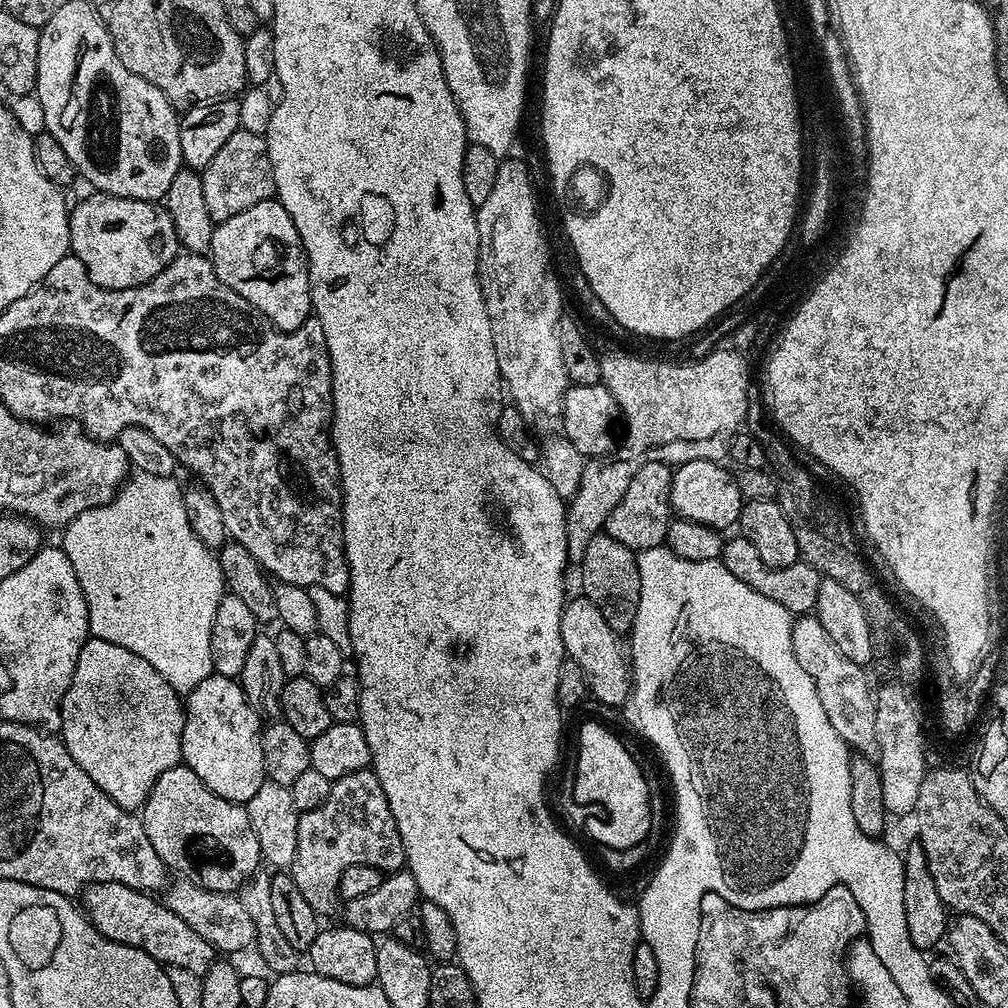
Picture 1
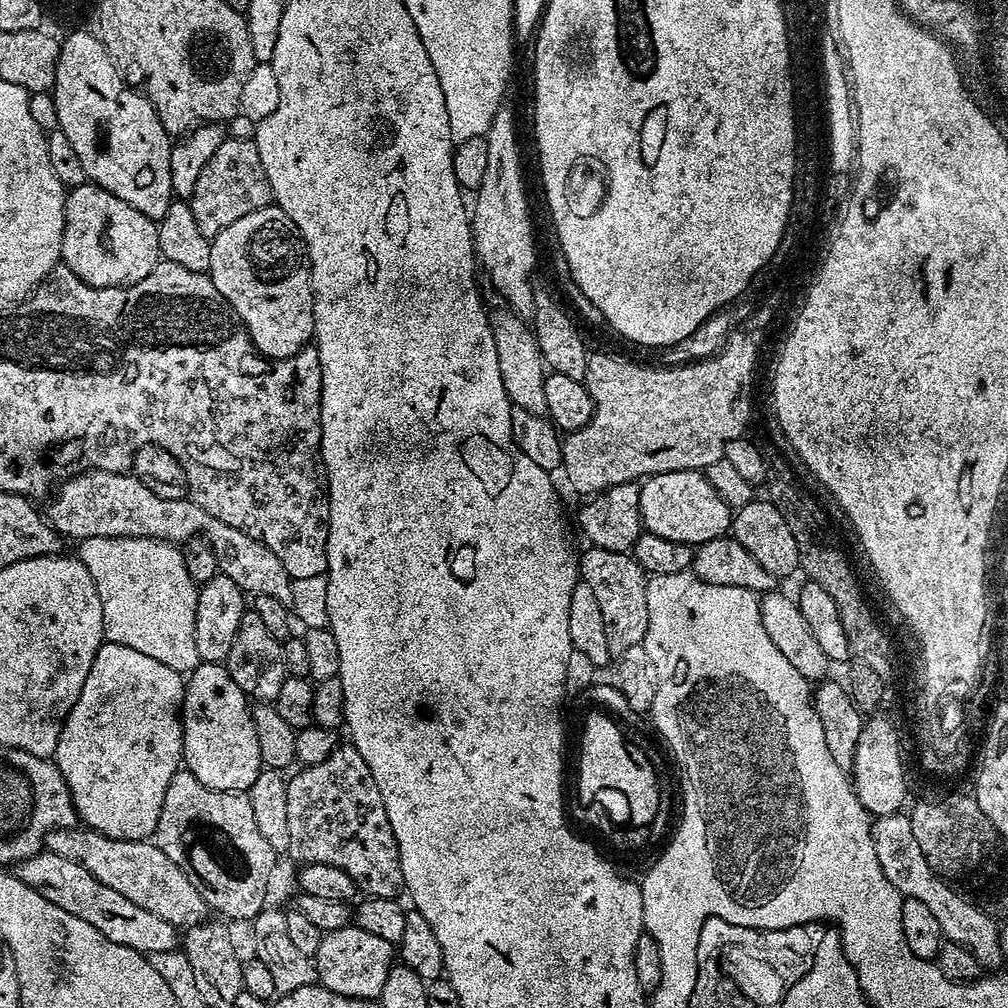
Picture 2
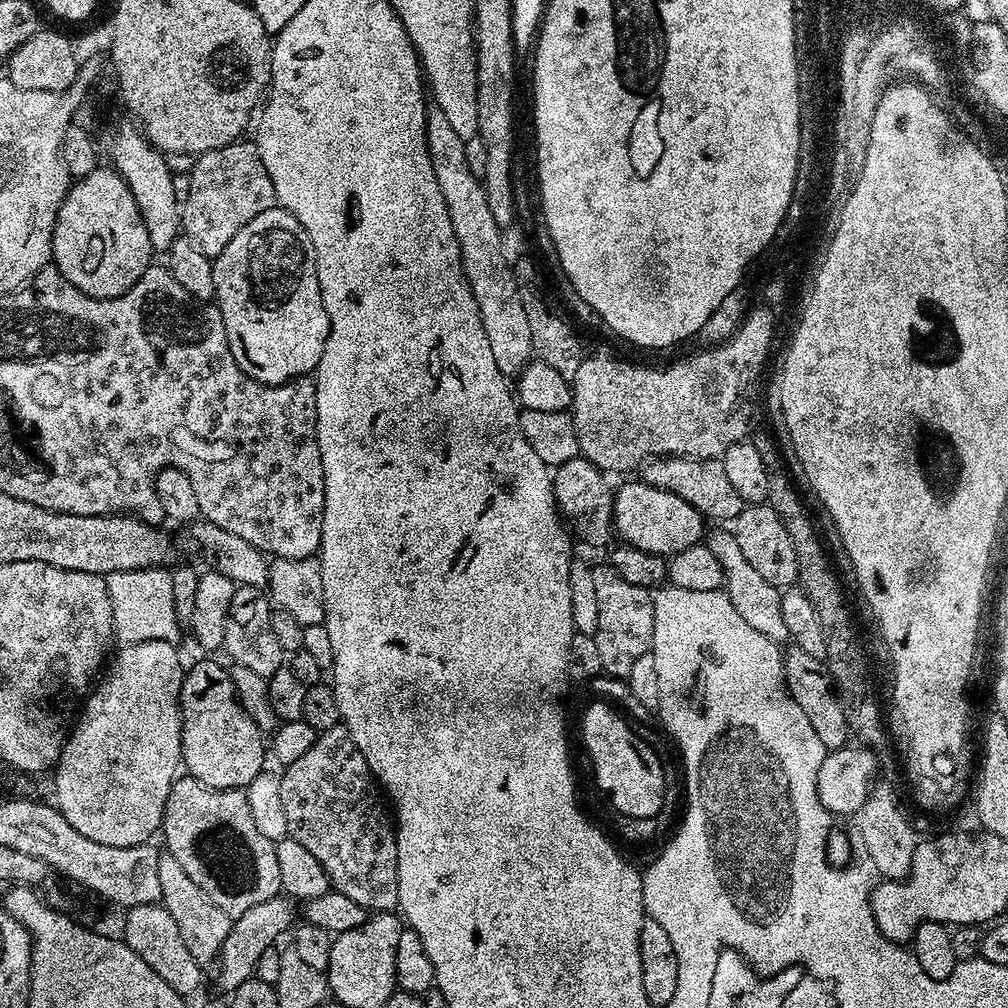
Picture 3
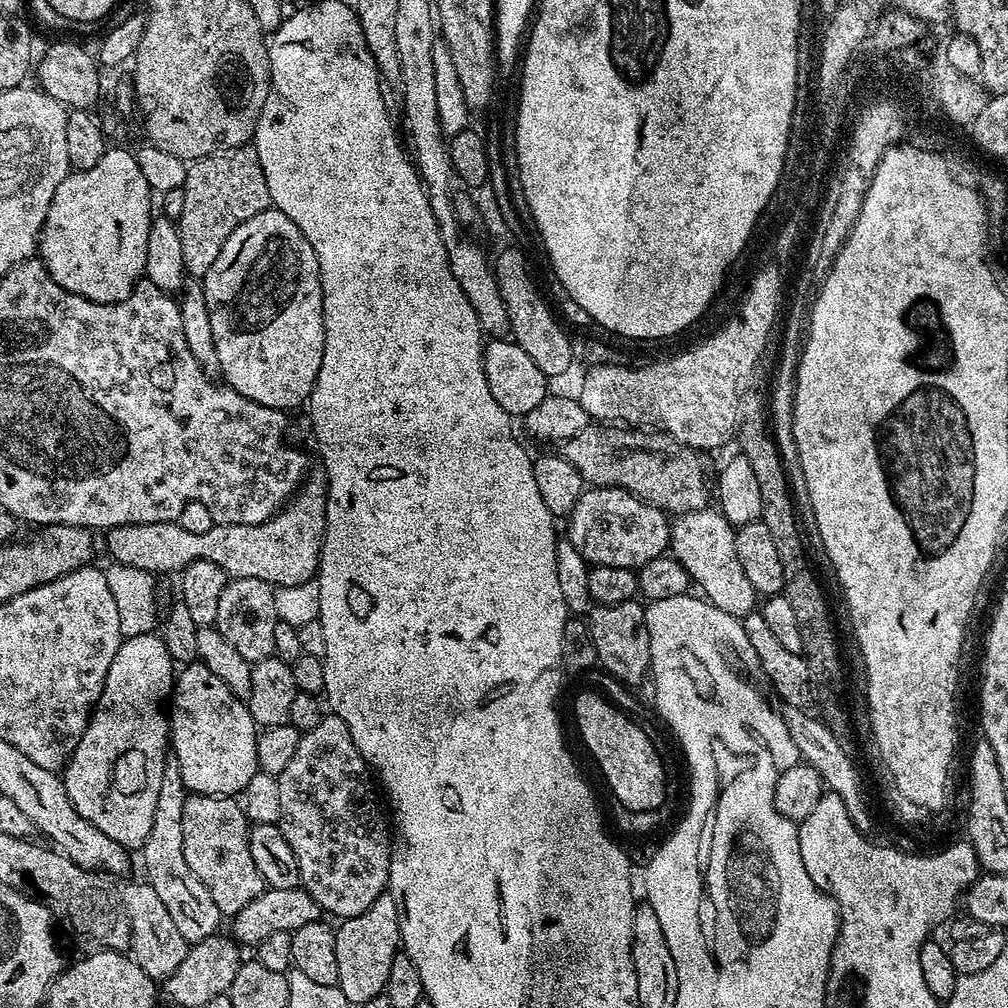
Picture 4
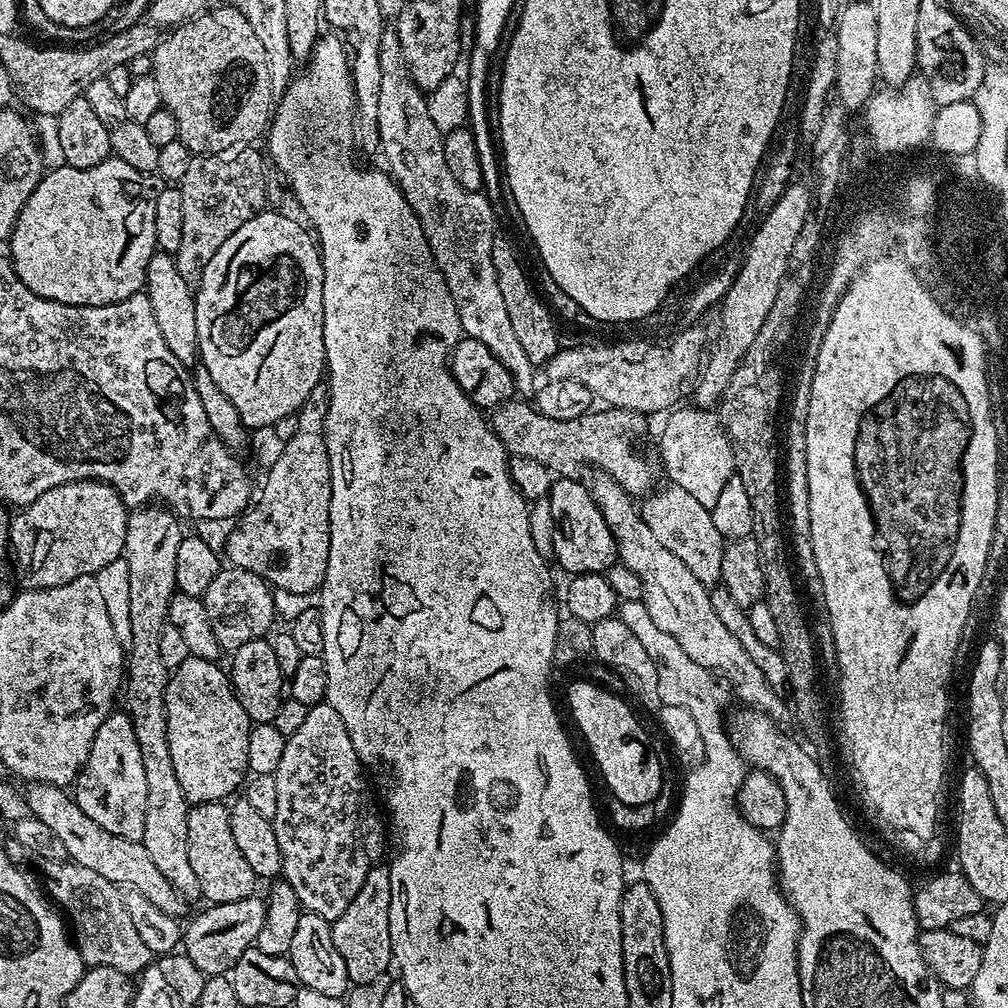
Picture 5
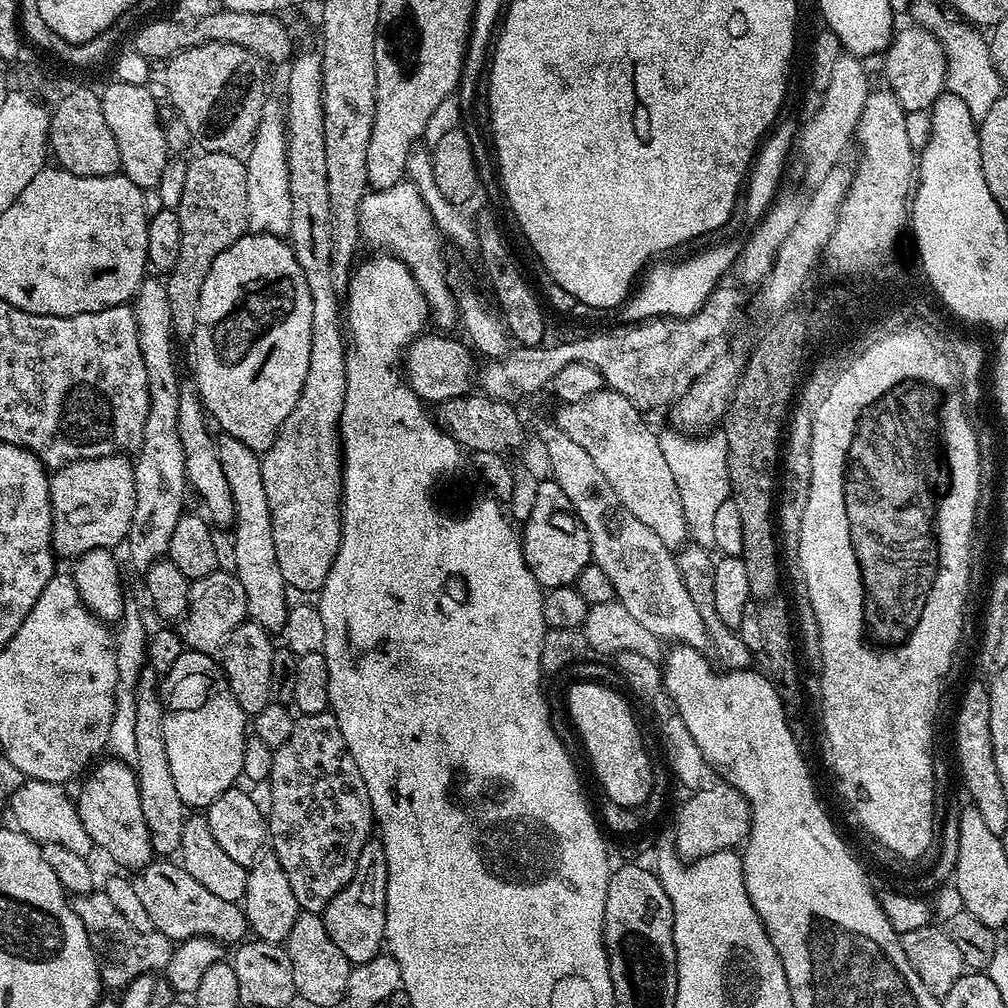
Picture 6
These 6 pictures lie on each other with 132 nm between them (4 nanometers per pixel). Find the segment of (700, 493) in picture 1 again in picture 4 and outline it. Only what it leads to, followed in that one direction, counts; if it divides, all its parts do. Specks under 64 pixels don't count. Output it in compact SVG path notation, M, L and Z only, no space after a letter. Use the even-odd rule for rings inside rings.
M589 487L567 517L566 538L589 565L618 566L639 570L647 560L669 551L672 530L669 517L660 508L643 504L621 488Z

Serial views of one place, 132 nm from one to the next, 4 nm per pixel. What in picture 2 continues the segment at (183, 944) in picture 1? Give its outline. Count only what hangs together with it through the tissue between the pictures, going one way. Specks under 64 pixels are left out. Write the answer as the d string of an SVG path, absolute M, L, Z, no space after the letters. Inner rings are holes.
M41 850L25 860L17 860L14 874L26 886L30 886L46 902L54 902L54 906L62 906L66 914L74 914L74 918L82 918L82 922L90 922L94 930L106 934L110 942L128 944L135 952L175 952L178 948L177 925L166 922L166 918L158 918L158 914L150 914L150 910L142 910L142 906L134 906L130 898L118 894L118 890L110 890L102 886L81 864L70 862L70 858L55 856L54 853Z

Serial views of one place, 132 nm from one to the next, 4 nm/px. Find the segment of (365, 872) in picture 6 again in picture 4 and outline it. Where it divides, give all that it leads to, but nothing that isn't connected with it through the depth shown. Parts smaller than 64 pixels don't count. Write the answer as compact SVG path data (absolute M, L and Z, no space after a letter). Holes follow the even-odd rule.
M385 894L362 910L362 914L341 919L339 924L335 929L338 987L346 994L349 1005L363 1006L383 993L386 978L390 978L390 962L401 947L398 906L390 894Z

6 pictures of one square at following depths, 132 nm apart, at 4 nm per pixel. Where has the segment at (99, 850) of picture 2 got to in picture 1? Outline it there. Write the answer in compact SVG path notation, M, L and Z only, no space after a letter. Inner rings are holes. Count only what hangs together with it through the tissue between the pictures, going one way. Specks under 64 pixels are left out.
M176 878L167 885L162 899L170 910L174 910L174 914L178 914L178 918L182 918L182 922L187 922L197 934L202 934L202 938L206 938L217 953L240 952L243 948L251 949L256 943L254 918L250 918L239 895L206 890L194 882Z

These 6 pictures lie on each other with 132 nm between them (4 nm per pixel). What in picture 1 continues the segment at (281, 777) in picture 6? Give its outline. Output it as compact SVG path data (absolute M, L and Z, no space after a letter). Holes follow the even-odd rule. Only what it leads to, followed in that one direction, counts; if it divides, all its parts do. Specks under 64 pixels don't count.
M371 767L358 770L354 774L346 774L342 778L331 781L328 797L317 808L300 812L298 822L298 850L294 854L294 862L290 875L294 886L302 893L302 898L310 902L310 906L321 918L327 918L338 908L338 893L342 874L350 866L365 864L374 866L381 874L391 874L405 867L406 857L402 846L402 834L398 834L398 822L390 810L390 802L386 802L386 790L382 790L382 782L378 782Z

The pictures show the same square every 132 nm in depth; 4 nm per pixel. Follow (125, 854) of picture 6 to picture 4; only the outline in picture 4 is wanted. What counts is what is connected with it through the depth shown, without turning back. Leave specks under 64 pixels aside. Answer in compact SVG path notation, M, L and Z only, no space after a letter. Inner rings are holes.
M147 632L121 639L100 700L62 772L78 814L129 850L143 849L154 822L154 805L170 748L170 720L160 707L165 707L173 683L174 662L159 635Z

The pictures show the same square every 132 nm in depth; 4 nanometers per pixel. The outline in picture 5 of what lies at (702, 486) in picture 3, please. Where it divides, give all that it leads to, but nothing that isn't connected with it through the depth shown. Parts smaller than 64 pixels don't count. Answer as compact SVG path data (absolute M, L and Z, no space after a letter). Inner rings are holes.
M513 398L491 409L490 423L509 457L534 458L534 462L542 462L542 466L560 478L579 477L584 464L593 464L593 469L610 474L629 496L640 498L651 493L652 464L636 449L636 435L643 430L645 417L626 409L609 406L600 409L601 412L593 410L578 418L559 420L546 418L527 399Z

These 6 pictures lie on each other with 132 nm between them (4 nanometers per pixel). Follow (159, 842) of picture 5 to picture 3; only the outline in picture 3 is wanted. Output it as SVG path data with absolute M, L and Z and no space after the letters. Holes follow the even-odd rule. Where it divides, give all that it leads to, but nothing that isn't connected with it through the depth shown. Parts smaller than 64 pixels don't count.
M170 855L159 857L158 886L162 886L160 900L164 908L170 910L170 918L178 922L178 930L182 934L182 942L186 942L186 950L194 954L197 962L205 962L211 956L213 959L232 929L233 917L228 916L226 910L222 910L222 906L218 906L218 902L214 902L214 898L210 898L206 890L202 890L202 886L197 886L190 879L190 874L186 874L186 870L182 870L182 866L178 866L178 862L174 862Z

